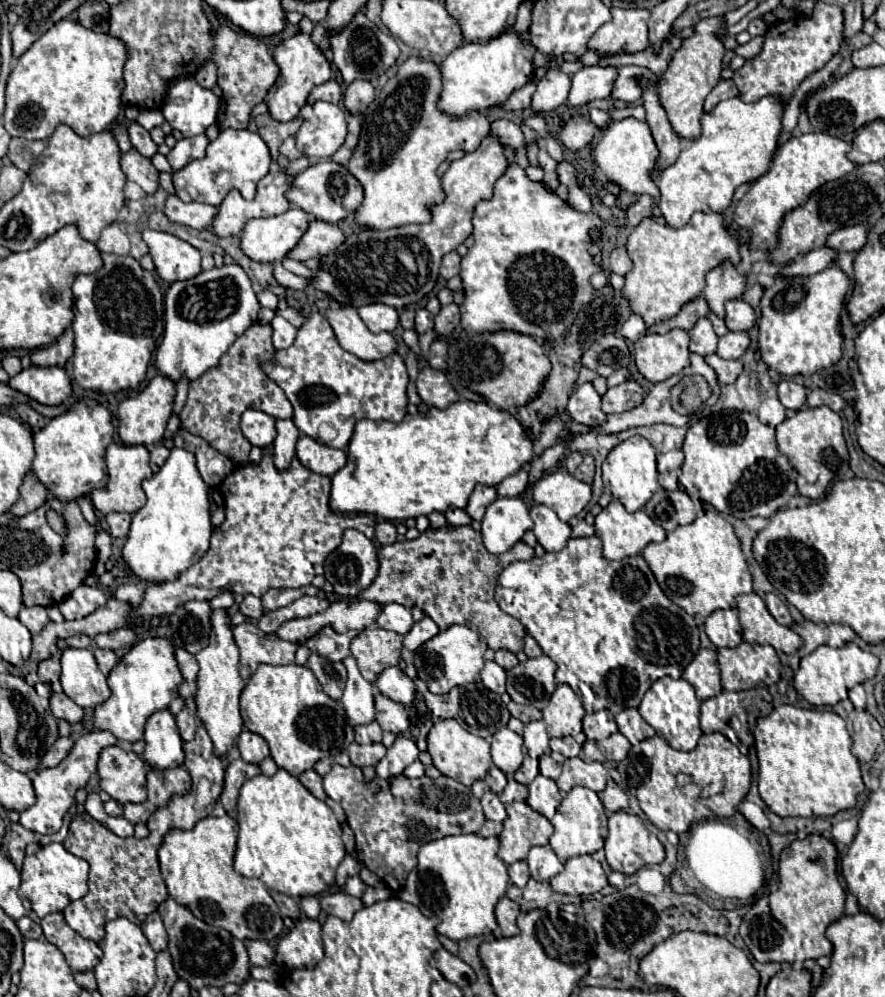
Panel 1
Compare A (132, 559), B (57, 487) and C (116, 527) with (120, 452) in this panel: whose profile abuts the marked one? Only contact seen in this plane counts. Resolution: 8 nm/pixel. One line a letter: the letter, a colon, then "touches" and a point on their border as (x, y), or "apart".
A: touches (144, 494)
B: touches (106, 468)
C: touches (118, 512)

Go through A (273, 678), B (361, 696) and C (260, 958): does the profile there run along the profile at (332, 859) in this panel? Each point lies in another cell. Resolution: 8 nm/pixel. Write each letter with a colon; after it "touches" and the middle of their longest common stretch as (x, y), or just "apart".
A: touches (288, 772)
B: apart
C: apart

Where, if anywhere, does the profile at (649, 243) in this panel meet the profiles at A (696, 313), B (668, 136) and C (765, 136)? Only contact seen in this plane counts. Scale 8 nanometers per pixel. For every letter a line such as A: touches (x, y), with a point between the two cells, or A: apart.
A: touches (677, 312)
B: apart
C: touches (690, 217)

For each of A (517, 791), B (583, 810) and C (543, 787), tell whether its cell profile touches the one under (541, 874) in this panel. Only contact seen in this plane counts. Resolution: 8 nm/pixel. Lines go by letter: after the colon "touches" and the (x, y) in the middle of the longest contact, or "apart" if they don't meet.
A: apart
B: touches (555, 853)
C: apart

